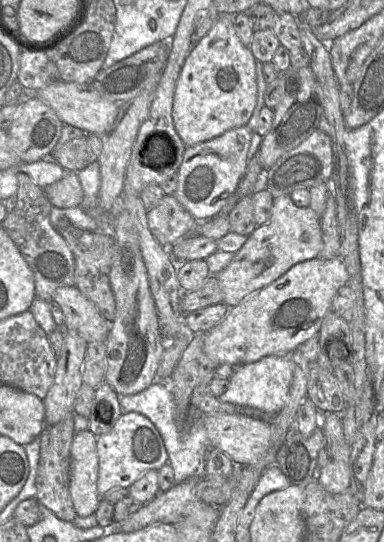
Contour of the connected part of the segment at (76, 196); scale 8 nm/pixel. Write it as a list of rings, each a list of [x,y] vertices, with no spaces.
[[[69,171],[60,180],[42,188],[49,202],[59,208],[81,206],[83,191],[78,176]]]

